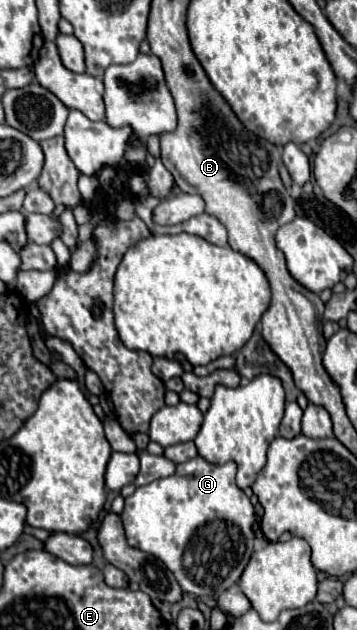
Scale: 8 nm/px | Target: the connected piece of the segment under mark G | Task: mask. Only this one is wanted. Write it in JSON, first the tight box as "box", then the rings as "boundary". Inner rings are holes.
{"box":[121,456,255,596],"boundary":[[[195,456],[177,464],[177,472],[167,478],[139,486],[125,498],[121,522],[127,542],[157,556],[177,578],[183,592],[195,596],[219,596],[239,582],[253,546],[255,508],[249,496],[235,484],[237,464],[209,464]]]}

